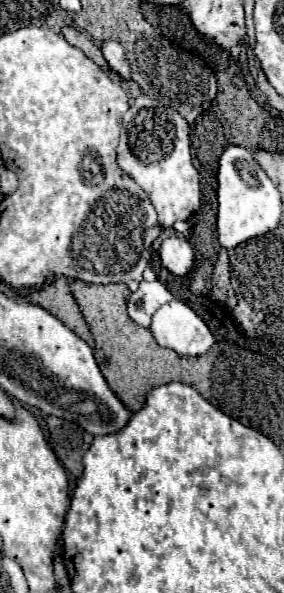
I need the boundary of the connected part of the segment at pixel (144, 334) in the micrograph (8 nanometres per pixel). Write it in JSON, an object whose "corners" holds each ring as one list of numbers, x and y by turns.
{"corners":[[74,280,70,290,96,338,94,354,106,382,132,412,140,412,144,408,146,396,152,388,180,380,180,356,170,348,162,348,148,328,138,326,128,318,126,302,130,290,126,284,96,286]]}

